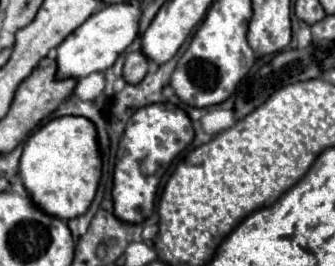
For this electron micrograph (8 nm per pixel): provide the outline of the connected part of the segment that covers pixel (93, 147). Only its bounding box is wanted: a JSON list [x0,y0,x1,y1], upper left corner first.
[20,116,102,220]

